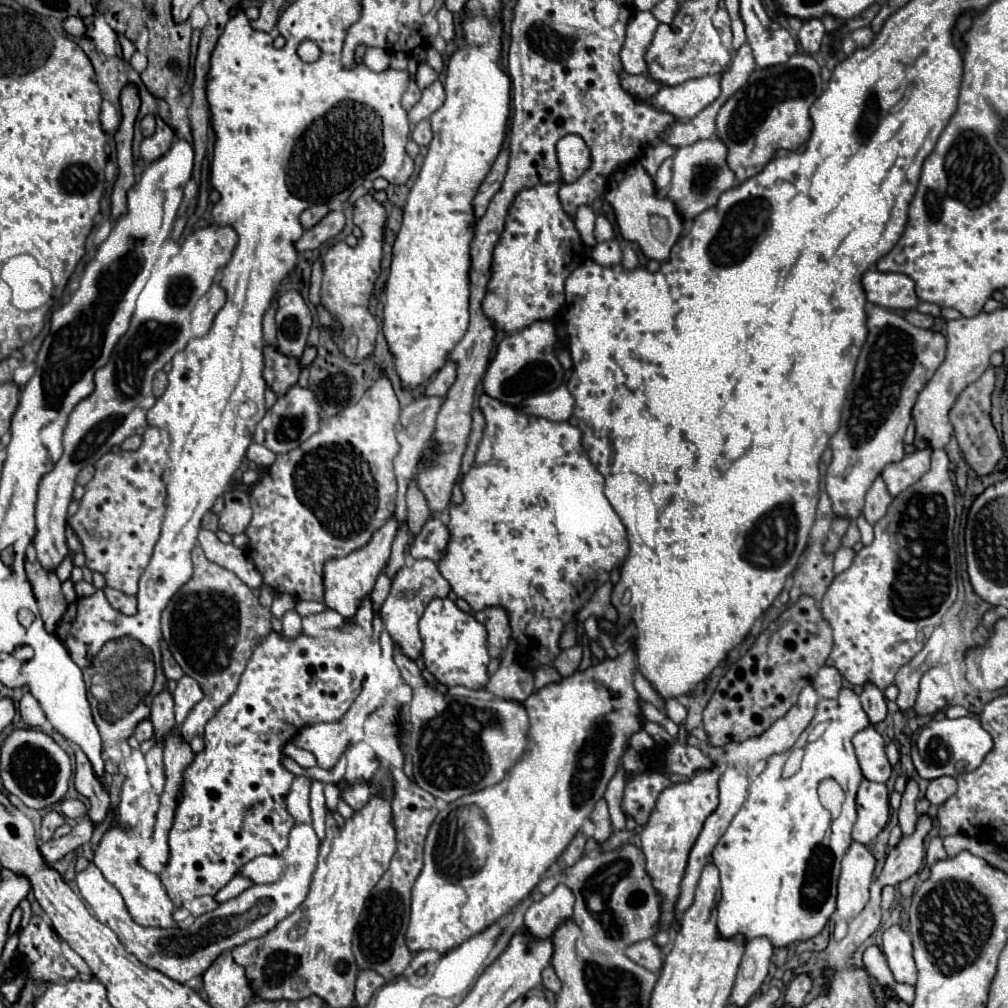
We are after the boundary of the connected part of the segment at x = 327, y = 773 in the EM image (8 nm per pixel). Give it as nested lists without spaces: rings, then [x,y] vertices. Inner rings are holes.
[[[343,754],[336,766],[331,770],[324,770],[320,768],[317,764],[316,766],[309,767],[312,768],[312,776],[310,779],[317,780],[323,783],[338,783],[346,772],[347,760]]]

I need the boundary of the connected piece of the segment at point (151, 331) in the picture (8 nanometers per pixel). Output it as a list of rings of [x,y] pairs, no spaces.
[[[208,226],[190,234],[180,252],[168,260],[168,264],[156,268],[136,300],[136,310],[130,320],[128,332],[118,340],[110,362],[96,370],[94,392],[84,398],[70,414],[68,426],[64,430],[64,454],[56,466],[44,474],[38,488],[36,502],[36,536],[34,548],[38,562],[46,570],[54,570],[66,554],[66,510],[72,500],[72,490],[76,486],[76,474],[86,466],[94,464],[112,446],[120,446],[132,434],[144,434],[148,428],[146,412],[154,406],[156,398],[152,394],[152,378],[164,368],[172,356],[188,344],[190,334],[190,314],[200,296],[208,292],[214,276],[228,264],[238,236],[228,226]]]

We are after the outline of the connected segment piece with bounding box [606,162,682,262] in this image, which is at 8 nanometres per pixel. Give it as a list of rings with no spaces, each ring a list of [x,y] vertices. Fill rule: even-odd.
[[[640,162],[626,166],[622,172],[616,172],[606,200],[612,204],[614,212],[618,214],[618,228],[624,240],[638,242],[642,252],[658,262],[666,262],[670,256],[670,248],[682,234],[682,218],[676,212],[674,204],[668,198],[658,198],[652,178],[646,174]]]

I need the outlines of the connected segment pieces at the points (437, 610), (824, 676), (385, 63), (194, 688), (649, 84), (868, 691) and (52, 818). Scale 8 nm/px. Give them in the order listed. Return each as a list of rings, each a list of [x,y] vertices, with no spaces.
[[[434,598],[420,620],[420,636],[424,642],[422,658],[428,672],[446,686],[468,686],[468,688],[484,688],[488,682],[488,648],[486,648],[486,628],[476,622],[474,616],[462,612],[452,600]]]
[[[822,666],[812,686],[820,698],[836,698],[842,688],[842,676],[834,666]]]
[[[368,48],[366,50],[366,56],[364,56],[364,62],[370,70],[374,72],[382,72],[390,66],[390,54],[382,48]]]
[[[184,676],[178,682],[178,686],[172,692],[172,696],[174,696],[174,704],[176,704],[174,710],[176,710],[176,722],[178,724],[182,724],[184,718],[188,716],[188,712],[204,698],[198,682],[194,678],[190,678],[190,676]]]
[[[622,74],[620,76],[624,90],[628,90],[632,96],[640,98],[640,100],[648,100],[652,98],[652,94],[656,94],[656,90],[660,90],[660,82],[652,82],[652,78],[648,78],[646,74],[640,76],[632,76],[632,74]]]
[[[864,684],[860,700],[862,700],[862,706],[864,706],[872,724],[878,724],[886,718],[886,698],[884,698],[884,692],[878,686]]]
[[[48,812],[44,818],[42,818],[42,828],[40,828],[40,836],[44,842],[48,842],[52,838],[52,834],[56,832],[58,826],[64,824],[64,816],[58,814],[58,812]]]

